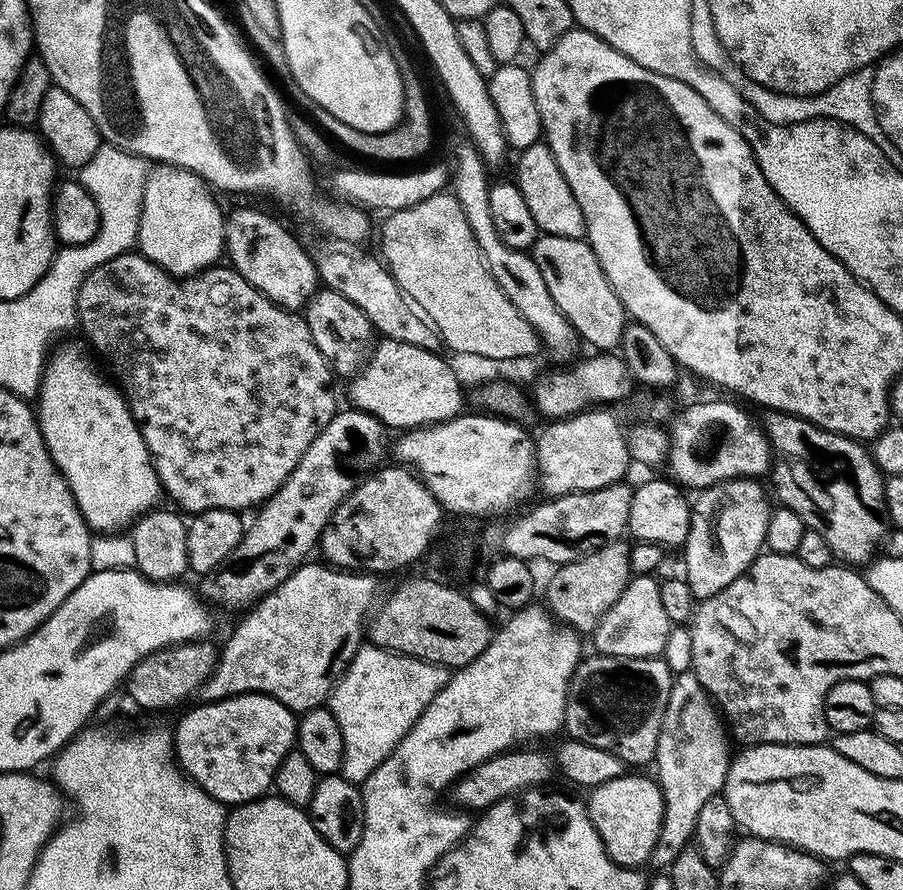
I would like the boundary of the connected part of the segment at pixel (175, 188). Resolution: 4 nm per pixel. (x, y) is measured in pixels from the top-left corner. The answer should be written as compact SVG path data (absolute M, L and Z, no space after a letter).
M157 163L153 168L156 169L149 171L142 183L135 241L140 255L177 278L194 276L213 267L226 252L225 217L220 214L209 185L192 172L171 164Z

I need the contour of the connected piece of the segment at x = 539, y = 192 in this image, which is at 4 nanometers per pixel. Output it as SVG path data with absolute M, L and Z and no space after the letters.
M537 142L523 149L516 160L516 176L514 182L520 188L522 198L526 198L526 206L530 206L530 214L534 214L534 222L545 236L584 240L588 223L584 220L582 206L578 206L578 198L574 198L574 190L566 182L552 149L547 143Z

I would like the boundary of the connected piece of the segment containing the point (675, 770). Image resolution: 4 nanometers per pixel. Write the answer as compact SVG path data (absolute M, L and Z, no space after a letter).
M691 670L679 673L672 682L670 702L666 702L666 714L662 718L662 729L659 730L654 761L654 769L656 768L658 772L656 781L660 786L664 800L664 825L660 831L654 853L654 864L660 867L657 869L671 869L672 863L678 858L678 854L682 854L682 850L693 843L698 813L702 811L704 803L710 802L710 798L723 793L724 779L730 763L728 740L730 741L730 736L726 731L725 721L722 719L712 697L702 686L702 682L698 682L698 678Z

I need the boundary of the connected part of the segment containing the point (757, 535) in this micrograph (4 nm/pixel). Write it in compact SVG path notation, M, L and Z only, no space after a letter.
M734 479L721 484L715 484L707 489L706 494L700 494L691 501L692 517L688 527L688 536L682 545L682 555L687 565L688 585L697 601L708 600L714 594L726 590L730 582L743 576L746 569L761 555L768 539L770 523L770 507L764 497L764 488L759 479Z

